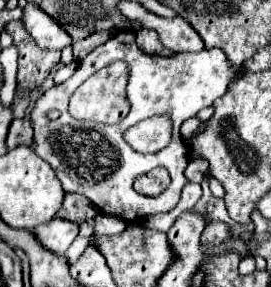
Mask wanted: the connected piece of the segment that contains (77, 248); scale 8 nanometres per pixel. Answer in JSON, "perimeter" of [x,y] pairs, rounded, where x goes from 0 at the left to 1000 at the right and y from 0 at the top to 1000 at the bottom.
{"perimeter":[[[288,819],[262,850],[258,864],[251,864],[240,882],[251,923],[266,923],[266,916],[277,916],[325,857],[328,829],[299,826]]]}

